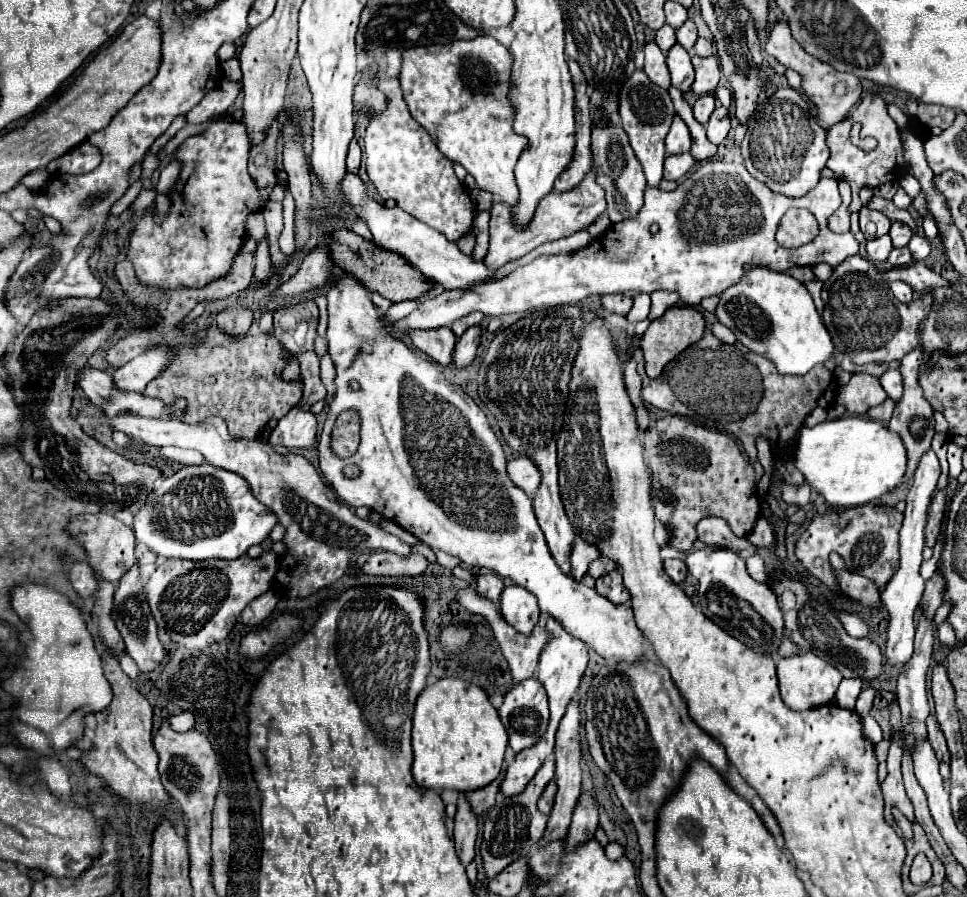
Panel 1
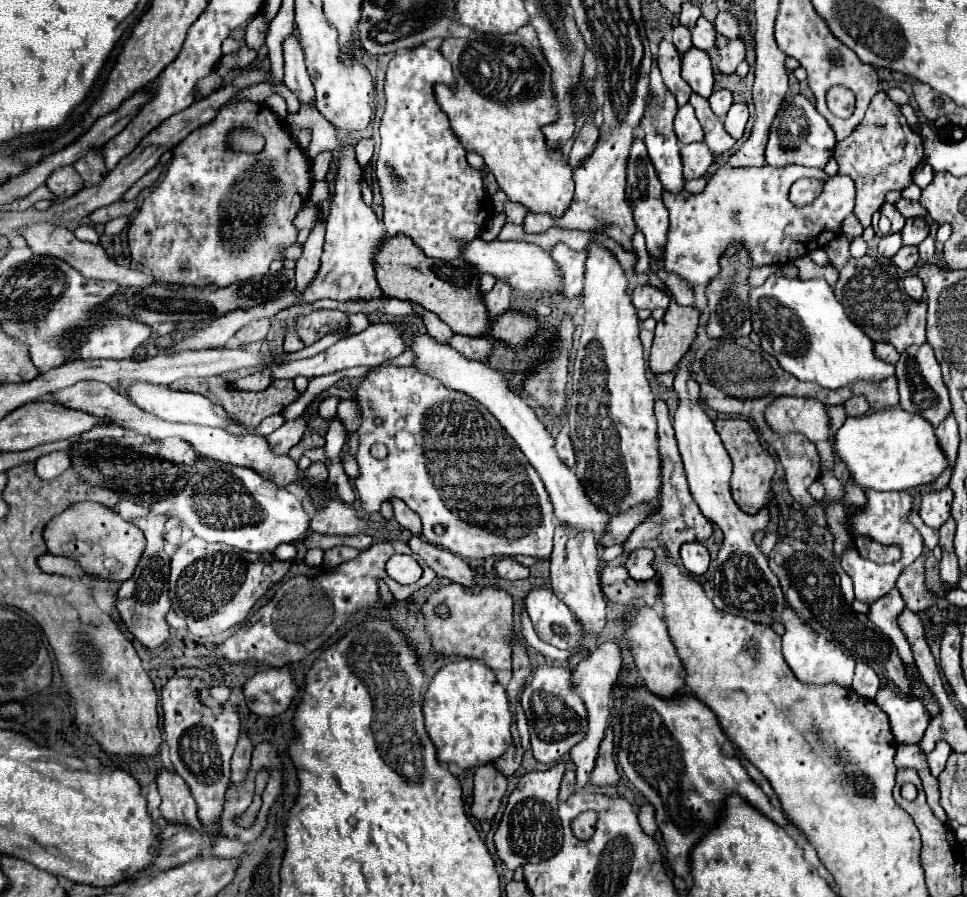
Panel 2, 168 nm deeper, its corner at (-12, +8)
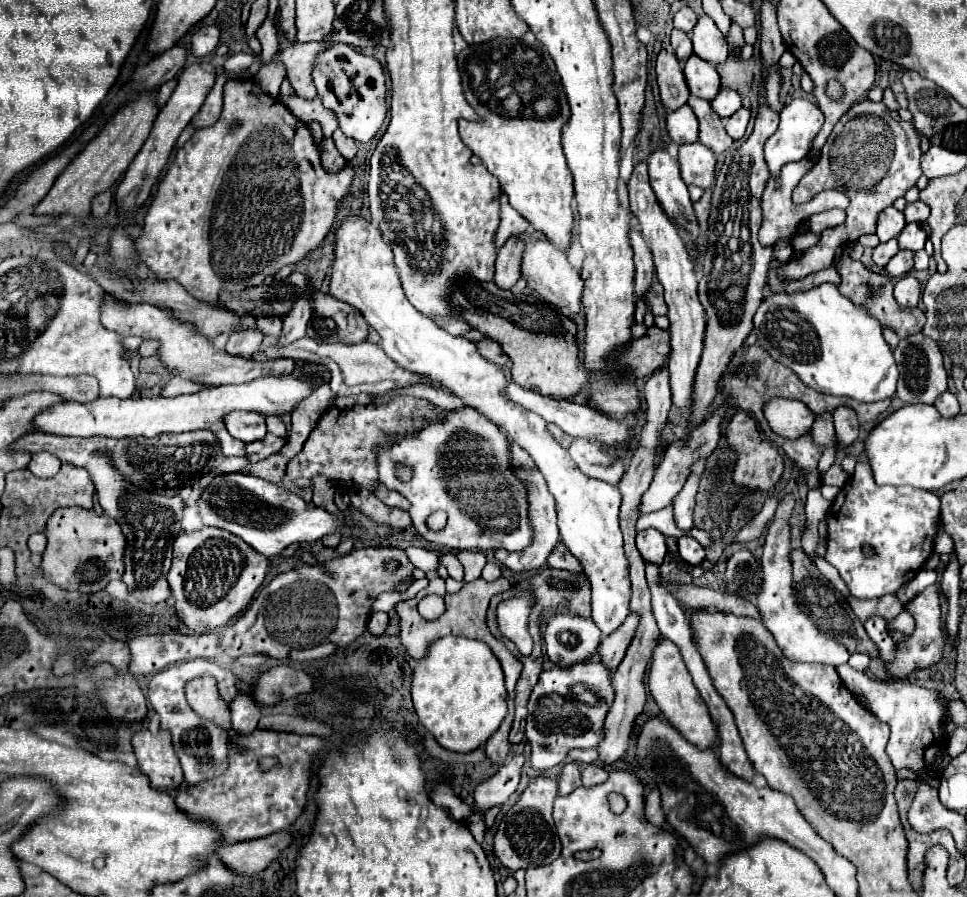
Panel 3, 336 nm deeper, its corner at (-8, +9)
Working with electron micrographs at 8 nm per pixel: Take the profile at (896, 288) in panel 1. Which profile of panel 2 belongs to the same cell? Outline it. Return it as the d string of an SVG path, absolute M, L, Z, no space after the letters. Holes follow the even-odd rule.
M909 274L905 278L905 292L913 298L913 300L923 300L923 282L919 276Z

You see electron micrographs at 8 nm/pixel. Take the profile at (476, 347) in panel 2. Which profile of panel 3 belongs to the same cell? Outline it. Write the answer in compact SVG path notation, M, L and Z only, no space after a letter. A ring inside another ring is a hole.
M481 339L481 341L475 341L475 345L479 345L479 353L491 361L491 363L497 363L497 365L505 365L509 363L509 357L503 353L503 349L499 347L499 343L491 341L491 339Z

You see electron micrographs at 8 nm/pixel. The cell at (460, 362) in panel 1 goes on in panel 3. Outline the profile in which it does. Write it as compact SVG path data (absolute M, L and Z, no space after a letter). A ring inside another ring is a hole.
M511 237L499 249L495 259L495 277L493 277L493 283L499 285L499 289L511 289L519 281L521 277L519 261L521 261L523 247L525 247L523 241L519 241L517 237Z

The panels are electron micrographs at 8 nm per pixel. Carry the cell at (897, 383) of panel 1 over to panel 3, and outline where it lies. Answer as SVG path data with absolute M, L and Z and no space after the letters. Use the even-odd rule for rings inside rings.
M817 285L803 293L769 293L753 319L757 345L775 357L775 361L795 371L807 387L865 403L893 395L899 379L893 353L881 331L879 321L841 297L835 285Z

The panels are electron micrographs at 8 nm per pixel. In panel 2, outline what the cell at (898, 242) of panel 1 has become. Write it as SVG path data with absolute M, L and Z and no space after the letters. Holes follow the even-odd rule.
M909 218L905 222L905 228L901 230L903 244L905 246L919 246L929 236L929 226L925 218Z

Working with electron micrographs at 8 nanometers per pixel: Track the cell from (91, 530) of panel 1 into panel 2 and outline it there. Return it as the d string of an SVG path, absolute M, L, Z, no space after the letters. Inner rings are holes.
M79 502L69 506L65 512L51 518L43 530L43 538L49 554L71 558L83 572L113 582L125 582L131 578L145 548L145 536L137 526L97 502Z

